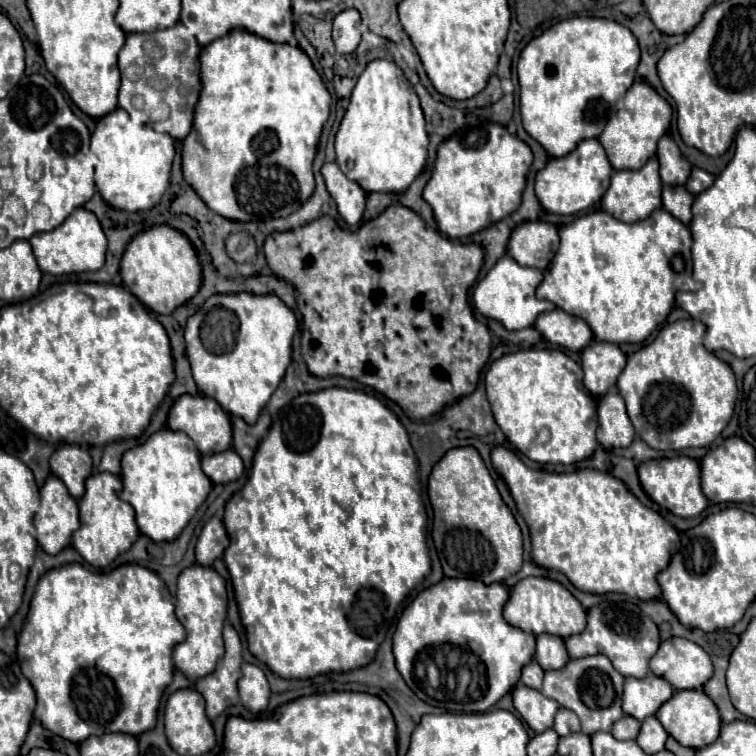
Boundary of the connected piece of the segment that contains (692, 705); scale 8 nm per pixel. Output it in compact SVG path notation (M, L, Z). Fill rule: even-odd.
M678 690L668 702L664 702L664 706L660 706L656 716L670 736L674 736L682 746L690 748L704 748L712 744L718 738L722 726L720 712L716 710L712 698L704 694L704 690Z

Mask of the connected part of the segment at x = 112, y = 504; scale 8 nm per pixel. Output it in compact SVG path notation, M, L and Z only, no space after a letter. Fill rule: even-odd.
M94 472L88 476L86 492L78 500L80 506L80 528L72 534L72 546L78 550L78 554L92 564L94 568L108 566L118 554L126 552L132 542L140 536L138 526L134 522L134 510L120 498L122 480L116 474L110 472Z

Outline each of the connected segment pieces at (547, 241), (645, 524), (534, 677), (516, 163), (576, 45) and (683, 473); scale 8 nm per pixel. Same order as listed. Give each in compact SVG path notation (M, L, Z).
M542 220L518 224L508 242L508 252L518 264L538 270L544 270L550 264L556 250L558 228Z
M496 446L492 450L492 466L506 480L518 512L524 516L530 536L532 536L532 558L538 566L560 570L568 576L568 580L584 592L604 594L604 592L620 592L640 600L660 598L660 586L656 582L656 574L668 566L670 556L674 554L680 536L678 530L672 528L658 512L646 508L628 488L626 484L602 470L574 470L564 474L532 470L528 468L510 448Z
M532 660L532 662L528 662L528 666L524 666L520 682L530 686L530 688L540 690L542 688L542 678L544 678L544 670L540 668L540 664L536 660Z
M478 122L464 126L438 146L432 178L424 188L424 200L432 206L438 230L450 238L480 232L520 206L532 150L502 124Z
M570 18L554 24L542 36L530 40L522 50L518 62L520 80L520 112L526 132L538 140L550 156L560 158L576 148L576 142L584 138L598 138L608 122L608 114L622 100L624 92L636 78L636 66L640 60L640 48L632 32L606 18Z
M674 456L674 458L646 460L638 466L638 474L640 474L640 484L648 492L648 496L676 516L694 518L708 506L708 500L700 488L700 464L694 458Z

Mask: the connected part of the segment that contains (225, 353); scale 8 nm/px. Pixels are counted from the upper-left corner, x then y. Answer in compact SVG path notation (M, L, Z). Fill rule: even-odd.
M214 294L188 318L184 330L186 356L198 390L254 424L290 364L296 330L296 314L276 294Z

